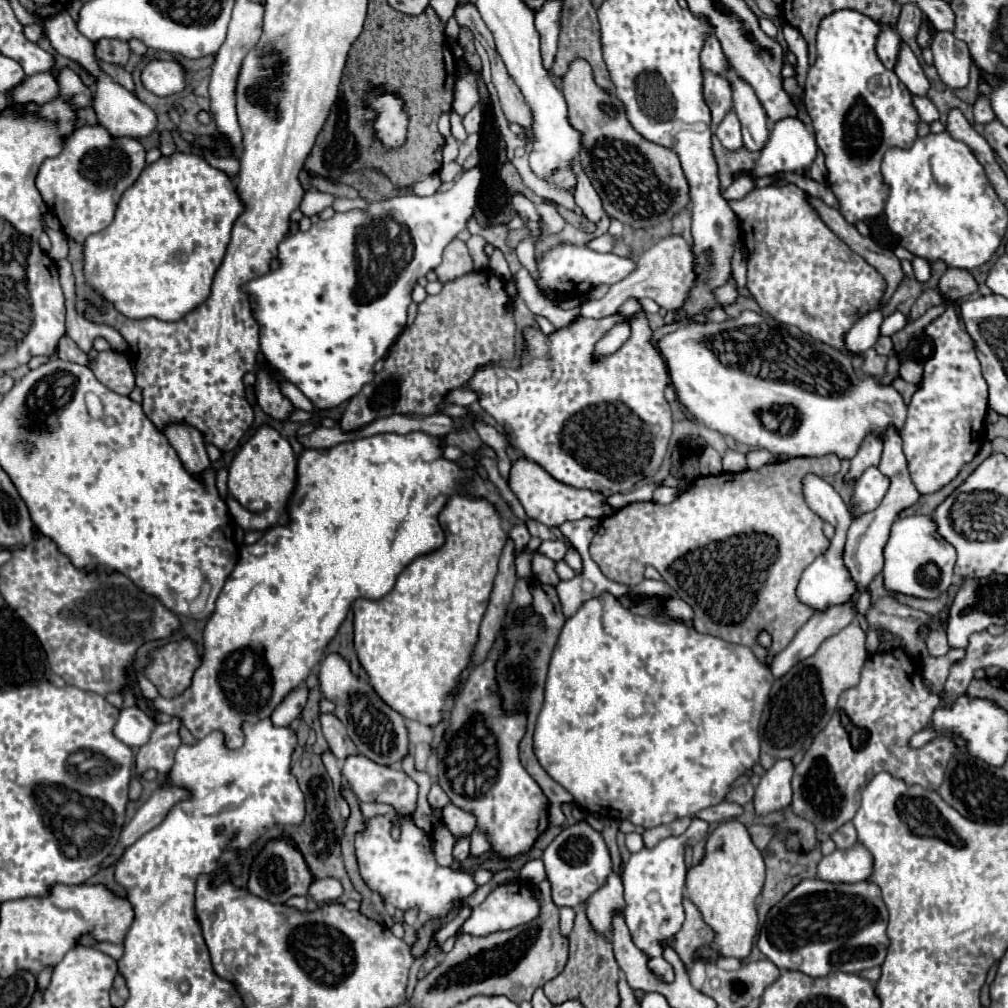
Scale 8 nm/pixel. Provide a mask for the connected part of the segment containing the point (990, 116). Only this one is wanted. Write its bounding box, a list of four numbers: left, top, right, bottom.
[973,101,995,125]

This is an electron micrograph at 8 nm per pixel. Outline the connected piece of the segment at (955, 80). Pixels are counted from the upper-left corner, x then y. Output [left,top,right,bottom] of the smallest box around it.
[931,31,971,89]

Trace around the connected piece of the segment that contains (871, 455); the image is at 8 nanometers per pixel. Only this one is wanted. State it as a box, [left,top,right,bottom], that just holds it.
[847,433,883,479]

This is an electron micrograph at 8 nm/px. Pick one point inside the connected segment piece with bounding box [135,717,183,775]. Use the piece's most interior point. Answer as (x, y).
(156, 754)

